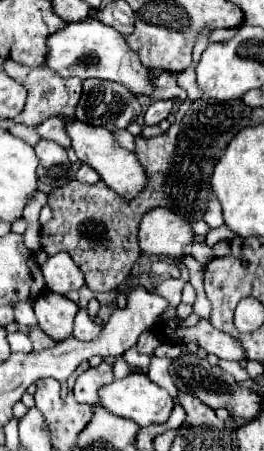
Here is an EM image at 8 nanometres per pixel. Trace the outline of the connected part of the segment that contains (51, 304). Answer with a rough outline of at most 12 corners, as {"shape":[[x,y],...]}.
{"shape":[[46,290],[34,300],[38,326],[54,340],[72,334],[78,306]]}

